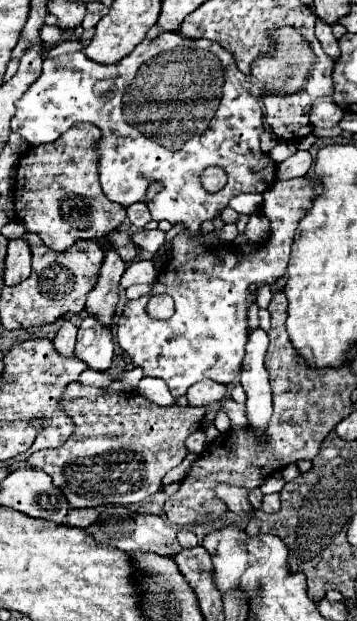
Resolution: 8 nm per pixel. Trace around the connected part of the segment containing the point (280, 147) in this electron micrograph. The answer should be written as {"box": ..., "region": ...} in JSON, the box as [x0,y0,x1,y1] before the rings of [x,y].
{"box":[268,141,298,163],"region":[[[280,141],[280,143],[276,143],[276,147],[268,153],[276,163],[282,163],[284,159],[288,159],[290,155],[294,155],[298,149],[296,149],[296,145],[294,143],[286,143],[286,141]]]}

